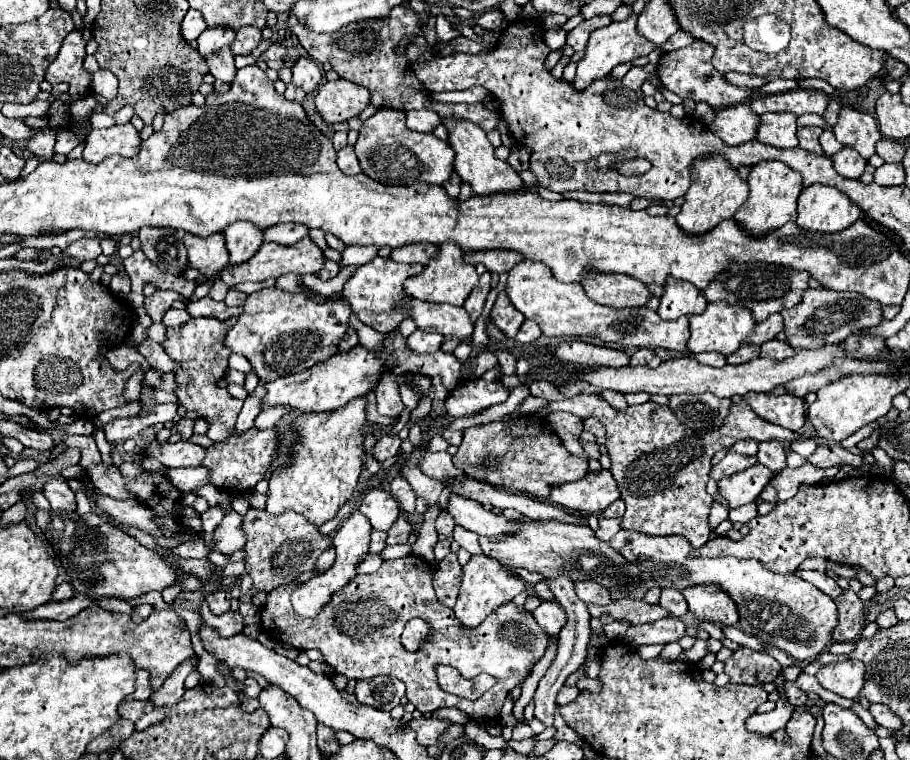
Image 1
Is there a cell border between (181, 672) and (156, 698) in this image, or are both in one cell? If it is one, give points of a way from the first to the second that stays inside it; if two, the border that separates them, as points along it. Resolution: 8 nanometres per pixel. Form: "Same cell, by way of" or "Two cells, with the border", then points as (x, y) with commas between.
Same cell, by way of (170, 686)

